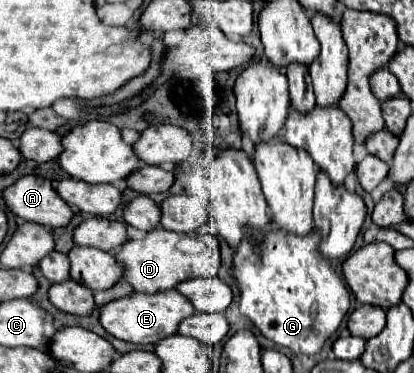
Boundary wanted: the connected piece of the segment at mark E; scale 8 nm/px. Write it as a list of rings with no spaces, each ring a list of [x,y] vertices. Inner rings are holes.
[[[171,289],[165,293],[155,293],[155,295],[131,293],[129,297],[111,301],[105,307],[101,307],[99,321],[101,321],[103,329],[117,339],[123,339],[129,343],[141,343],[141,345],[147,345],[147,343],[155,345],[157,341],[177,333],[179,323],[185,317],[191,317],[191,313],[195,313],[195,307],[191,305],[191,301],[187,301],[187,297],[183,297],[181,293]]]

